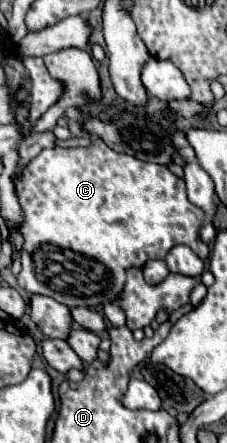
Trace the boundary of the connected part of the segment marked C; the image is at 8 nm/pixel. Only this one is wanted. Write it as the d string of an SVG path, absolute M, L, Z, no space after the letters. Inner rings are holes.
M93 139L93 143L89 147L53 147L53 149L45 149L39 157L35 157L23 171L21 179L19 179L19 185L17 185L17 199L23 207L23 213L25 213L25 223L21 227L21 235L23 235L23 249L21 249L21 273L19 273L19 285L23 289L27 289L29 293L35 293L35 295L47 295L47 297L53 297L55 301L67 305L67 307L99 307L99 305L105 305L105 303L113 303L115 299L119 299L119 295L123 293L123 287L125 287L125 271L131 269L131 267L137 267L137 269L143 269L143 265L151 259L163 259L175 245L189 245L193 249L193 253L197 253L203 261L209 257L209 247L199 241L199 231L201 231L201 225L205 223L205 213L191 205L189 199L187 199L187 191L185 191L185 181L175 177L165 165L155 165L155 163L145 163L145 161L139 161L131 155L125 155L125 153L117 153L113 151L111 147L107 147L103 143L103 139ZM43 245L55 245L59 247L61 251L71 251L73 255L81 257L83 263L77 263L75 257L73 257L73 263L83 267L83 269L73 269L73 271L65 271L63 269L63 263L59 271L51 271L51 261L43 261L41 257L37 257L37 251L43 247Z

